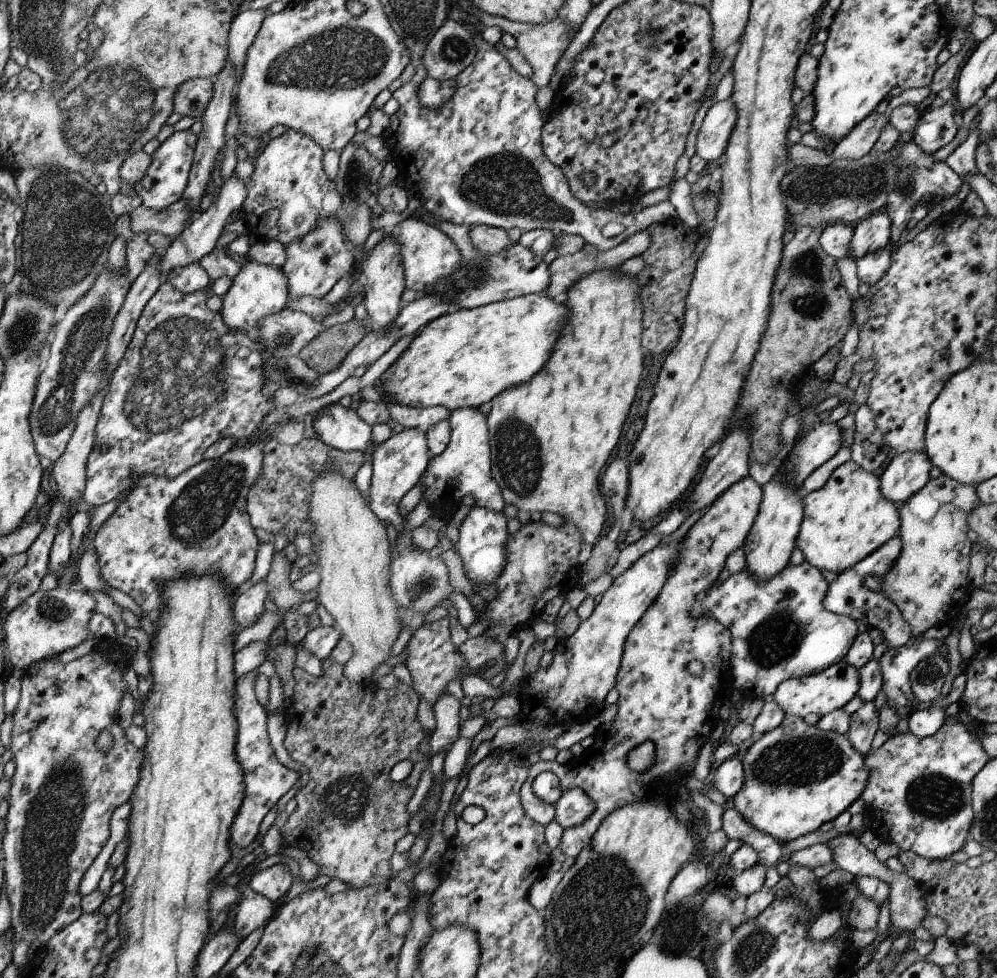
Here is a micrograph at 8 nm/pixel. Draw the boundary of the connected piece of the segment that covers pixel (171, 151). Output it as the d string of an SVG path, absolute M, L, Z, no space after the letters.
M188 129L174 131L166 141L160 143L157 150L151 154L151 163L143 179L133 186L137 192L138 203L149 209L161 211L183 198L183 190L188 186L197 140L198 137Z

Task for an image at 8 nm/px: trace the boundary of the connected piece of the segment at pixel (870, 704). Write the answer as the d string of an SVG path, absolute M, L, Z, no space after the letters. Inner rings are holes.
M868 701L863 703L854 716L851 716L851 725L847 735L852 746L865 756L871 749L870 744L878 730L879 710L876 709L874 701Z

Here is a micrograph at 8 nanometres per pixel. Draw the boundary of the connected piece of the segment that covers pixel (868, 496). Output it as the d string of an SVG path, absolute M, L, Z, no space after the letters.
M846 461L837 467L822 488L803 497L803 515L800 532L796 539L796 547L802 550L805 561L815 569L841 573L867 555L886 544L901 525L899 505L882 496L879 490L879 478L873 473L866 472L854 461Z

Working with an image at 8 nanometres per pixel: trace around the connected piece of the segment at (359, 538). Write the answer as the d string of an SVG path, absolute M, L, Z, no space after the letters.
M328 469L313 482L312 521L315 524L314 534L320 537L320 543L314 547L319 556L317 571L321 581L314 593L324 605L328 614L340 626L342 637L350 642L353 648L351 658L343 665L343 673L348 681L366 683L375 674L374 670L392 655L392 646L398 640L401 631L402 610L394 600L390 588L391 559L390 543L386 528L366 504L362 494L356 488L354 480L350 481L341 472Z

